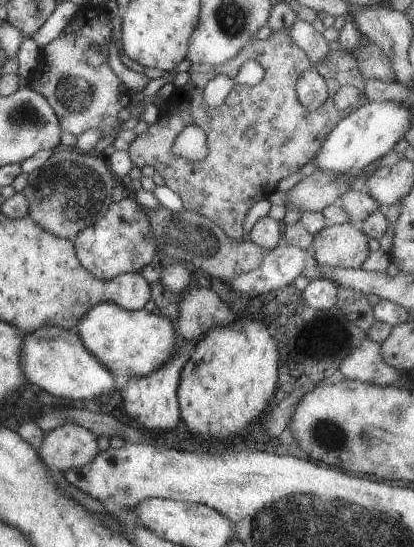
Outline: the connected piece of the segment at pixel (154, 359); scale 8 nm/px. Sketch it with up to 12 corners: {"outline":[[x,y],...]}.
{"outline":[[103,302],[75,327],[113,376],[176,351],[173,323]]}

